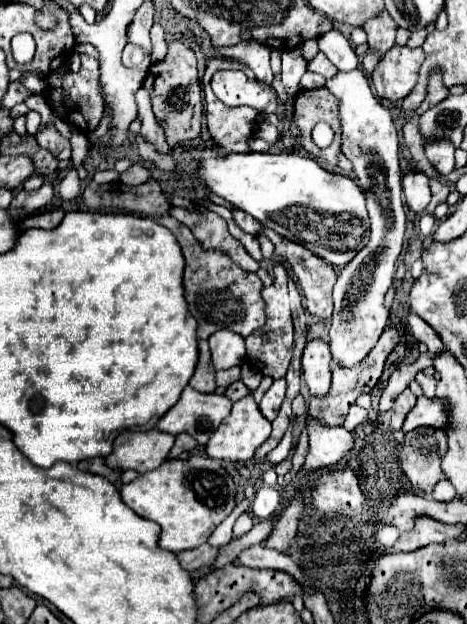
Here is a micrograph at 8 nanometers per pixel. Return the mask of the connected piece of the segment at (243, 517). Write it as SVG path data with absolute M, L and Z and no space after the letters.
M244 512L244 514L240 514L240 518L236 520L236 524L234 524L234 538L236 536L240 536L240 534L244 534L244 532L248 532L253 527L252 518L250 518L250 514L248 512Z

